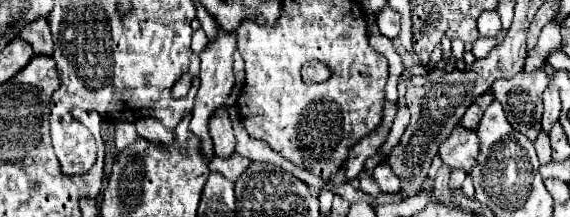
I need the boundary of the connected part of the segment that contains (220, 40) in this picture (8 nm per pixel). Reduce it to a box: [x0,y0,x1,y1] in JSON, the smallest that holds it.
[189,26,237,160]

